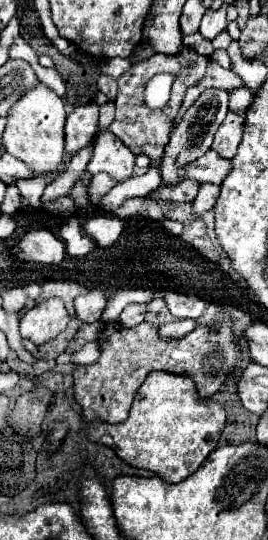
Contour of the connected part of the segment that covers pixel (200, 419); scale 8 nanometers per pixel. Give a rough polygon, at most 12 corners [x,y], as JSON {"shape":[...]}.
{"shape":[[154,371],[126,423],[86,423],[90,441],[168,483],[220,439],[222,405],[188,377]]}

